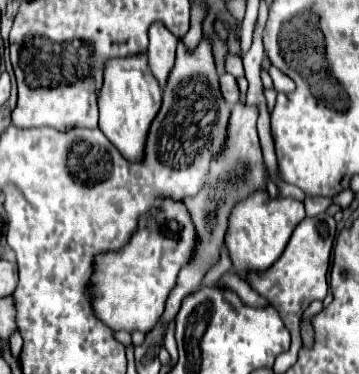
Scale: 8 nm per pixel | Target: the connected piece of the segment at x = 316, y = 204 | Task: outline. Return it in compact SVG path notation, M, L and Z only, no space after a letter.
M306 196L306 216L318 216L322 212L328 210L328 206L332 204L332 198L308 198Z

